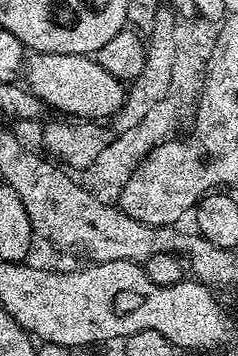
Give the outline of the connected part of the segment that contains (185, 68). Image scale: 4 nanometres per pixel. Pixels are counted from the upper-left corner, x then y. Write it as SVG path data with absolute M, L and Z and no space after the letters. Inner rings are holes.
M180 19L176 24L174 45L178 53L174 57L174 77L170 77L170 93L138 125L133 131L127 132L123 137L117 138L111 144L107 152L106 160L112 167L116 167L116 175L108 175L104 183L113 189L119 189L128 178L129 172L140 166L145 155L152 152L159 143L164 143L168 139L177 138L180 123L187 124L195 116L196 104L200 102L200 87L198 86L198 72L203 73L208 70L210 53L214 53L214 41L218 41L220 32L217 24L211 23L208 19ZM196 70L197 75L196 75Z

